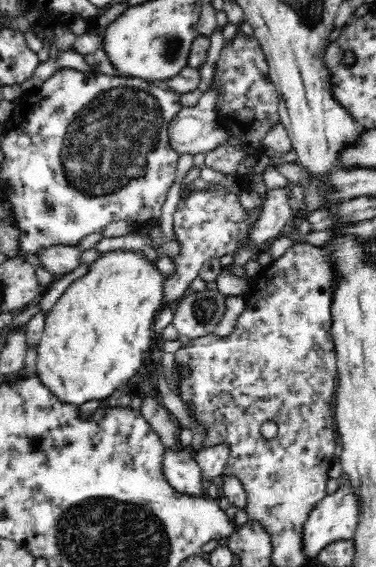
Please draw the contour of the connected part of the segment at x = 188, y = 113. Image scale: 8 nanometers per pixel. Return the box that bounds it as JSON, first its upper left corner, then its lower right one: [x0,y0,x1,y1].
[170,86,230,156]

